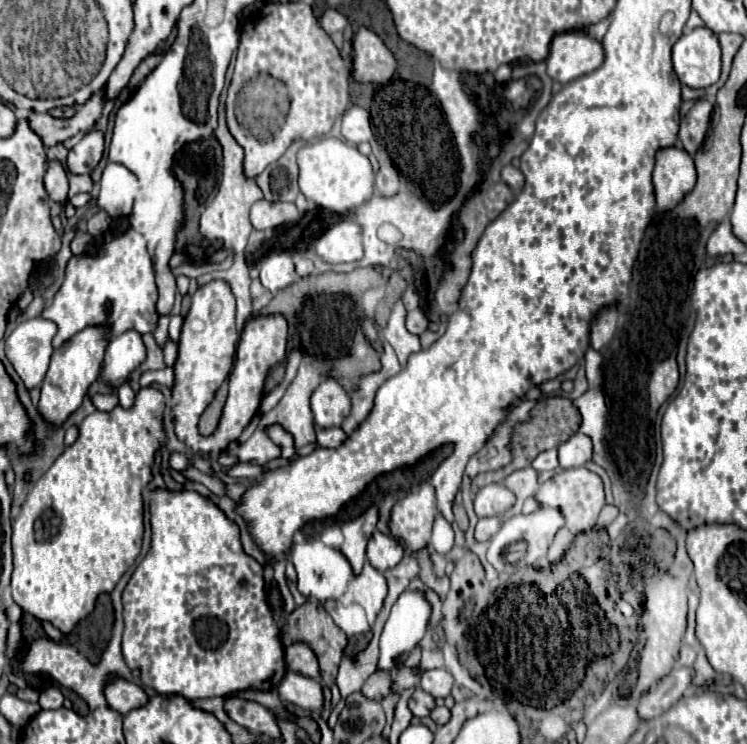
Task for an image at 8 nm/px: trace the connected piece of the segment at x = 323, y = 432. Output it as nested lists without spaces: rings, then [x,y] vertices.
[[[339,427],[317,429],[317,445],[319,447],[339,447],[345,441],[345,433]]]

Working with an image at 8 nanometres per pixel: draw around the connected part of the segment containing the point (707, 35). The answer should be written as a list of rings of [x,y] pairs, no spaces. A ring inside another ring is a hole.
[[[707,27],[693,29],[673,45],[673,67],[683,85],[707,89],[719,81],[721,47]]]

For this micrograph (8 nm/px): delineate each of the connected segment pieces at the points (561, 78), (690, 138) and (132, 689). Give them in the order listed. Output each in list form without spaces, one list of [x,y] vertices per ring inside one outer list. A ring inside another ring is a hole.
[[[565,31],[553,37],[547,57],[547,75],[559,83],[569,83],[595,71],[605,61],[601,41],[585,31]]]
[[[697,101],[693,109],[681,119],[681,129],[679,129],[679,141],[681,147],[689,153],[695,155],[705,141],[709,121],[711,121],[713,105],[709,101]]]
[[[109,675],[103,695],[105,695],[109,707],[119,711],[121,715],[147,703],[147,695],[139,685],[127,681],[127,679],[117,679],[117,675]]]

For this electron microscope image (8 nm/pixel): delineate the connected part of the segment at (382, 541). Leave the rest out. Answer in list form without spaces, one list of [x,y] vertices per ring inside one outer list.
[[[375,531],[367,543],[367,559],[377,571],[395,567],[403,559],[403,555],[403,547],[389,535],[383,535],[381,531]]]

